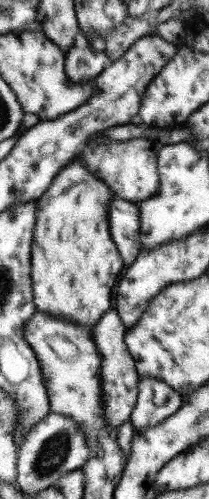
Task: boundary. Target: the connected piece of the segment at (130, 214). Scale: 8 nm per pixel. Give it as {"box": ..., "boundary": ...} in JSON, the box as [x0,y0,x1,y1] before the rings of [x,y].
{"box":[107,196,138,266],"boundary":[[[110,196],[107,207],[107,224],[110,239],[115,243],[124,265],[129,266],[138,255],[138,208],[137,204]]]}

